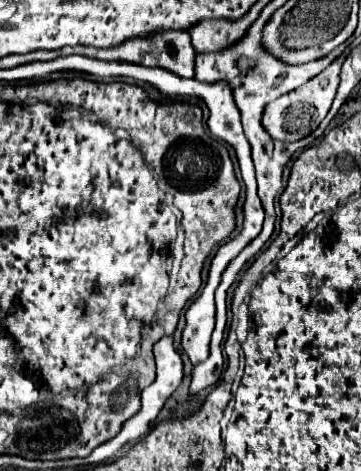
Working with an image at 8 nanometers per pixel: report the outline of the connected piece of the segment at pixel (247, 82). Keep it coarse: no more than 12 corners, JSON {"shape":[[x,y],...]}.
{"shape":[[263,22],[217,56],[197,56],[199,82],[227,82],[241,120],[289,92],[285,64],[261,44]]}

